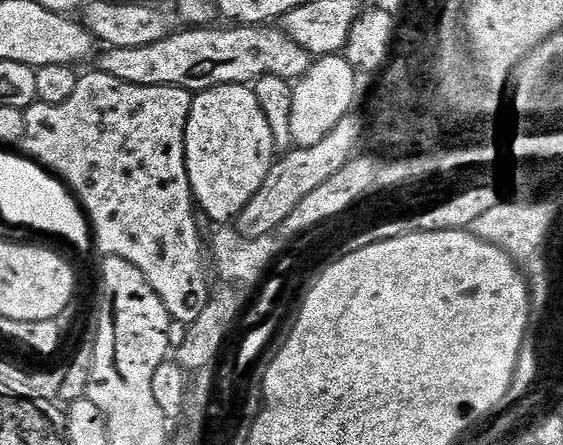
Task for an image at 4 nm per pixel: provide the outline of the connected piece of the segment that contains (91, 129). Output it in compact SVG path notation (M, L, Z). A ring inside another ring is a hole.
M93 70L93 72L83 73L80 76L80 81L78 86L74 86L74 94L67 100L67 102L60 102L58 104L42 104L35 103L29 106L29 108L24 109L24 117L26 118L26 134L24 135L22 141L22 148L25 153L31 159L35 160L41 168L52 173L53 176L59 178L71 191L74 193L75 199L78 201L81 209L86 213L86 219L90 225L91 235L94 237L94 244L100 247L101 257L107 258L109 256L117 256L122 258L126 262L130 262L134 266L138 266L138 270L142 270L142 274L146 278L146 282L150 282L150 286L154 286L154 294L158 294L158 298L162 298L162 302L166 306L168 313L172 315L173 321L177 325L184 324L183 326L191 326L192 324L198 322L199 318L202 317L202 310L205 310L209 299L210 292L208 292L208 270L210 274L210 268L207 264L204 265L204 254L206 258L206 244L200 241L200 224L196 221L196 216L198 217L198 208L194 203L194 197L192 194L192 187L190 186L190 178L188 177L188 171L186 170L186 122L190 118L190 110L192 109L192 97L193 93L182 90L178 86L134 86L130 82L122 82L118 78L110 78L110 74L99 70Z

